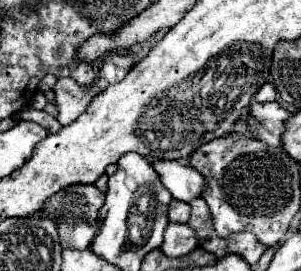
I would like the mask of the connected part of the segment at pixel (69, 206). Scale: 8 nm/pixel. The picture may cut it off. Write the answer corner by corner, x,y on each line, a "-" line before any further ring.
75,185
65,187
63,191
55,193
47,203
43,205
43,217
57,223
61,249
87,249
91,245
93,235
99,229
99,209
103,207
105,193
97,185

